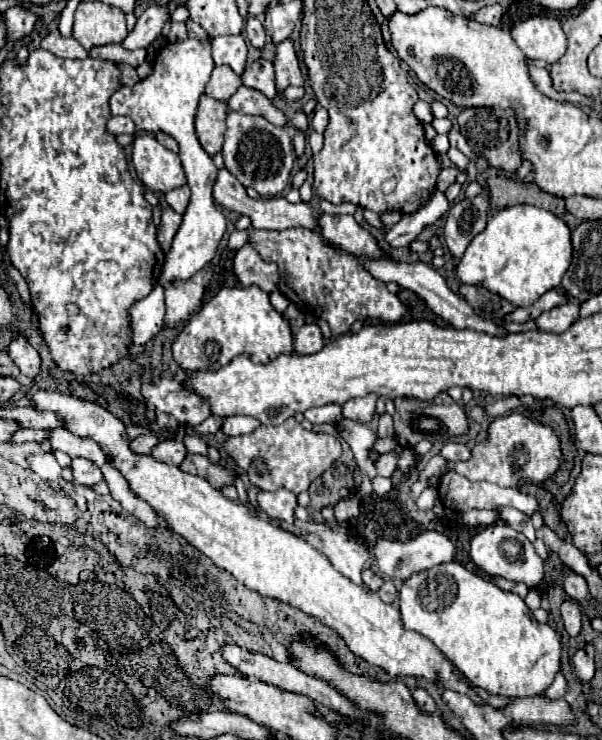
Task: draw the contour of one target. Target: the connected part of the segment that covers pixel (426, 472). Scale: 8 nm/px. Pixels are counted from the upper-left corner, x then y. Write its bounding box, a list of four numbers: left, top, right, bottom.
[418,454,446,480]

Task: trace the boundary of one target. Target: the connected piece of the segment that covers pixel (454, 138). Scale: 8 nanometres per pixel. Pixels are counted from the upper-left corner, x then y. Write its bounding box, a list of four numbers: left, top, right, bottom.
[448,130,478,158]

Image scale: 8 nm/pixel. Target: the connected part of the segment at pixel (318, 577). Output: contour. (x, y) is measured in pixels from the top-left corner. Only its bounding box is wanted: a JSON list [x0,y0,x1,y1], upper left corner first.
[32,390,484,704]

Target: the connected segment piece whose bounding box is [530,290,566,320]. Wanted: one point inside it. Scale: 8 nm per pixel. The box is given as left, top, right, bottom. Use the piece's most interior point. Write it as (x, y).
(553, 298)

